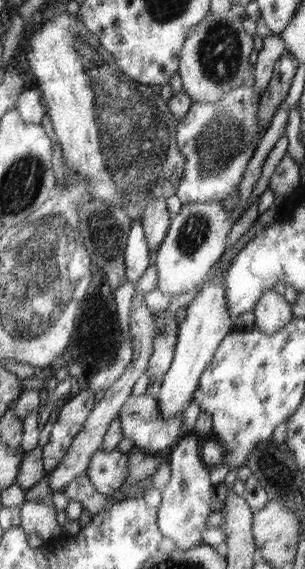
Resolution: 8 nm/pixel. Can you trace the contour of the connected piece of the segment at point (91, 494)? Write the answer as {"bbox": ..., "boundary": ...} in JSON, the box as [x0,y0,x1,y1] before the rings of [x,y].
{"bbox":[64,473,114,515],"boundary":[[[87,473],[73,479],[64,490],[69,502],[79,502],[83,510],[88,511],[89,515],[97,515],[100,511],[109,508],[114,499],[107,498],[99,494]]]}

